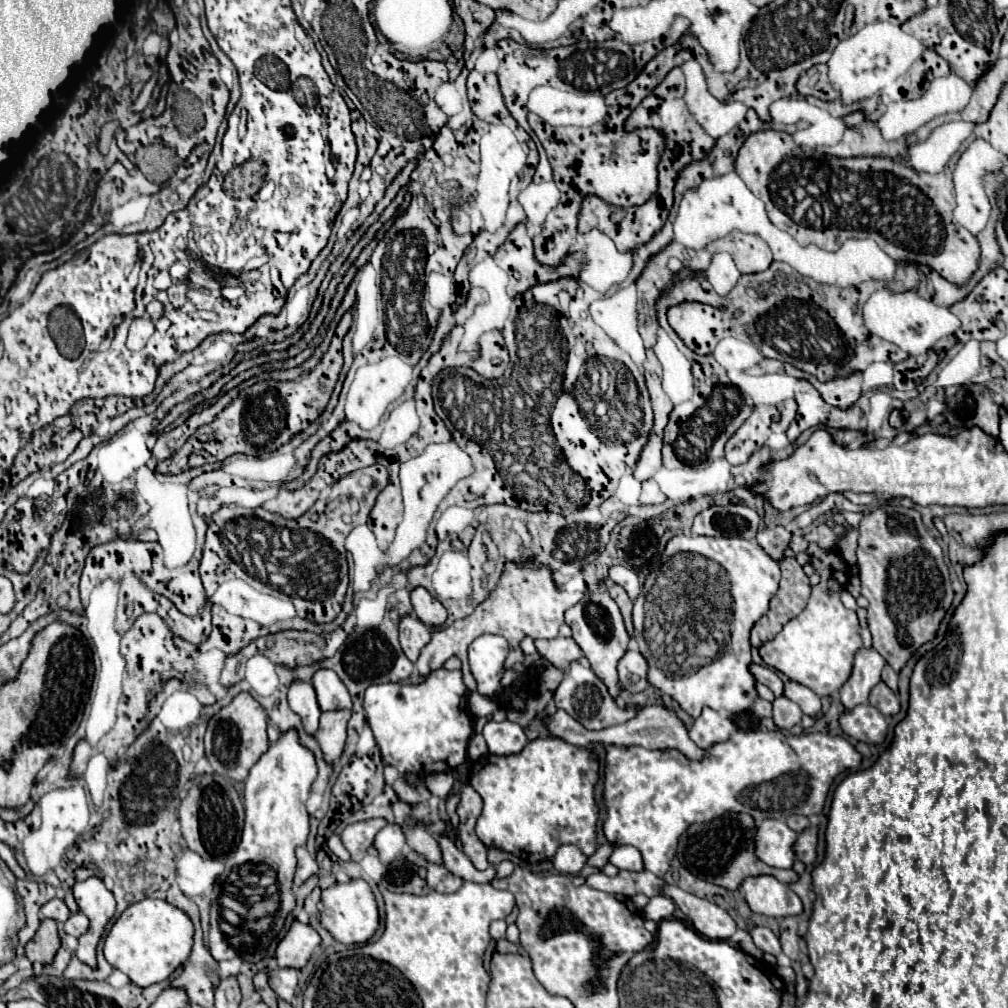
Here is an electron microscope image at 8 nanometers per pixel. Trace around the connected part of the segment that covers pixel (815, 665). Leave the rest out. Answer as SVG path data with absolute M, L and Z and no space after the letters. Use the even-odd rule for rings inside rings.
M809 544L807 552L811 565L820 575L819 586L813 586L807 608L797 618L787 622L785 628L775 636L775 640L765 642L765 646L759 648L759 654L765 664L783 672L785 676L789 676L789 680L811 688L817 696L831 696L851 676L853 658L863 646L859 634L861 626L855 610L847 610L839 598L839 592L843 590L841 584L847 584L847 564L837 552L825 551L817 544Z

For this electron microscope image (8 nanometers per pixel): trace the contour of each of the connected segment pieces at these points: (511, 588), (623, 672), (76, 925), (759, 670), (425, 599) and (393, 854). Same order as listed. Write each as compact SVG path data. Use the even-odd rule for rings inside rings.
M511 562L511 564L505 566L505 574L501 576L497 588L491 592L491 596L485 602L481 602L475 608L475 612L471 616L455 620L451 626L433 634L431 642L421 650L421 656L415 662L415 668L417 668L419 676L427 676L433 670L443 668L447 658L459 656L461 662L463 662L461 670L463 670L465 686L469 690L475 690L477 684L475 684L475 678L469 670L469 664L467 664L467 648L477 636L481 636L481 634L503 636L513 646L513 651L510 651L504 663L505 668L511 669L515 663L522 662L525 658L521 648L519 648L519 642L525 636L555 638L557 632L559 632L559 626L565 624L565 620L563 620L565 610L575 606L577 602L579 602L579 598L573 598L573 594L557 592L555 582L551 580L551 570L549 568L537 570L537 568L531 566L531 562L527 562L527 564L513 564Z
M627 650L627 654L617 664L617 672L621 688L633 694L643 692L647 688L647 662L645 658L641 658L641 654L637 654L637 650Z
M77 912L77 914L71 914L71 916L69 916L69 920L63 924L63 928L65 928L67 934L79 938L83 932L87 932L87 928L89 928L89 920L87 920L85 914Z
M751 664L751 672L753 676L757 678L757 682L765 684L777 698L783 696L783 680L777 676L775 670L771 668L765 668L765 666L757 666L757 664Z
M415 588L411 592L411 604L413 610L417 614L417 618L425 624L425 626L441 626L447 620L447 610L443 608L443 604L433 598L425 588Z
M395 824L381 828L373 840L373 848L377 850L379 860L383 864L393 862L399 856L403 846L405 846L405 836L401 832L401 826L395 826Z

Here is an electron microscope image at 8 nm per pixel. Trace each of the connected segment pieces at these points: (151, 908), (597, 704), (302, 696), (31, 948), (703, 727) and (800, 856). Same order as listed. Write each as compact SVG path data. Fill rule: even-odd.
M143 898L131 904L113 924L105 938L103 954L111 966L125 972L133 984L145 988L167 980L183 962L187 962L193 948L191 918L165 900Z
M573 662L569 666L569 670L565 672L561 684L557 686L553 698L555 698L557 708L565 708L565 712L569 716L573 716L579 724L583 724L583 728L587 728L587 730L601 730L601 728L615 726L615 724L625 724L629 718L633 718L633 714L637 714L629 706L623 708L623 706L615 704L615 700L609 696L605 686L601 686L601 680L593 674L593 670L581 666L579 662Z
M293 682L293 686L289 688L289 706L295 714L301 716L303 730L313 736L319 728L319 716L321 716L317 698L313 694L313 686L305 682Z
M43 920L37 934L33 936L33 940L27 942L25 954L31 962L51 964L59 946L61 946L61 938L59 938L59 932L57 932L57 922Z
M703 708L701 716L689 730L689 738L703 750L709 750L713 744L729 740L731 732L733 732L733 722L729 718L721 716L711 708Z
M809 826L807 830L803 830L795 842L795 854L797 860L801 860L803 864L813 864L817 860L817 826Z

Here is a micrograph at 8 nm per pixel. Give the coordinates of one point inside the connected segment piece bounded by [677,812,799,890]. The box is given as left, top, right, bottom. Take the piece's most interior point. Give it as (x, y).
(722, 851)

